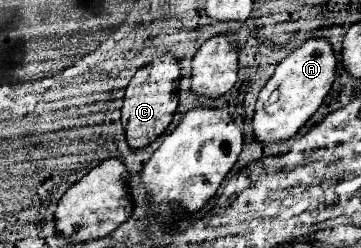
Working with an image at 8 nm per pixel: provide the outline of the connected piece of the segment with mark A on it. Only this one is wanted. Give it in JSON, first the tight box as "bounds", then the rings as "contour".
{"bounds":[254,38,336,144],"contour":[[[310,38],[288,58],[284,58],[274,76],[262,88],[254,106],[254,140],[260,144],[292,138],[324,102],[336,76],[336,56],[326,38]]]}

